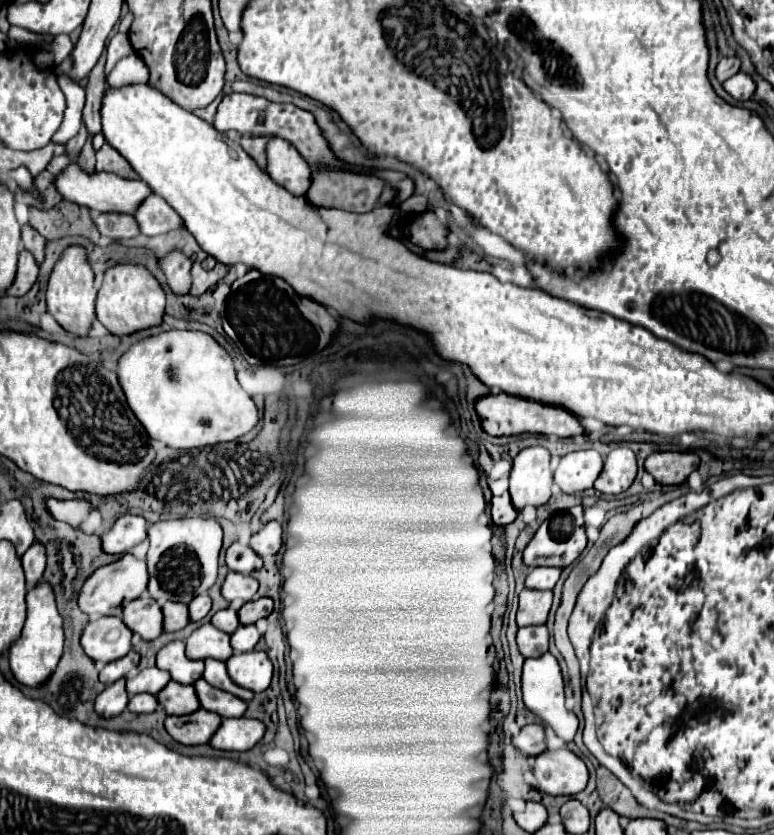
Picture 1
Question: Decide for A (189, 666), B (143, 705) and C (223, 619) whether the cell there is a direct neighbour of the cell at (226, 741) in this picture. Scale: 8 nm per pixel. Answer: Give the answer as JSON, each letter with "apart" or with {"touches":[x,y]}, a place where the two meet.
{"A":"apart","B":"apart","C":"apart"}

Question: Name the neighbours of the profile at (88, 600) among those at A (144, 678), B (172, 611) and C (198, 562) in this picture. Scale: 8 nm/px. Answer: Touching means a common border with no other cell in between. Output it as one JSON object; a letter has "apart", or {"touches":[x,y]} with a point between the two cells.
{"A":"apart","B":"apart","C":{"touches":[148,577]}}

